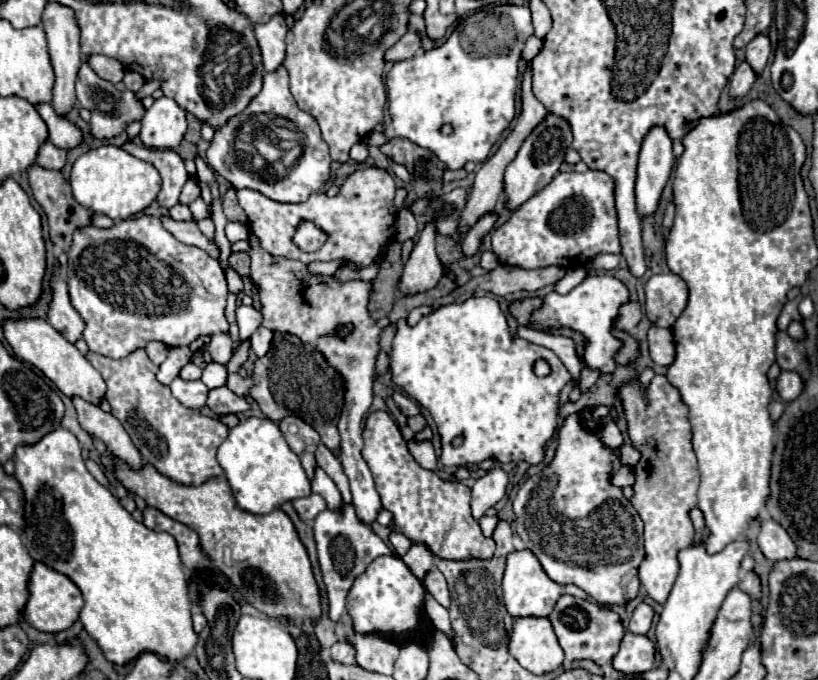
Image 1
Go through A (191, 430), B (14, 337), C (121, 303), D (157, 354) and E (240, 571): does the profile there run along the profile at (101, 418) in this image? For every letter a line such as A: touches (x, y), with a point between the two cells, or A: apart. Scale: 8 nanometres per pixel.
A: touches (129, 437)
B: touches (85, 400)
C: apart
D: apart
E: touches (128, 465)

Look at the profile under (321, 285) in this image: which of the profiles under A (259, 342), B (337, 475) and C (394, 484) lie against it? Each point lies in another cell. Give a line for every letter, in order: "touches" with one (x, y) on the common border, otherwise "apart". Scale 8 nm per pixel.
A: touches (267, 328)
B: touches (347, 478)
C: touches (367, 463)

